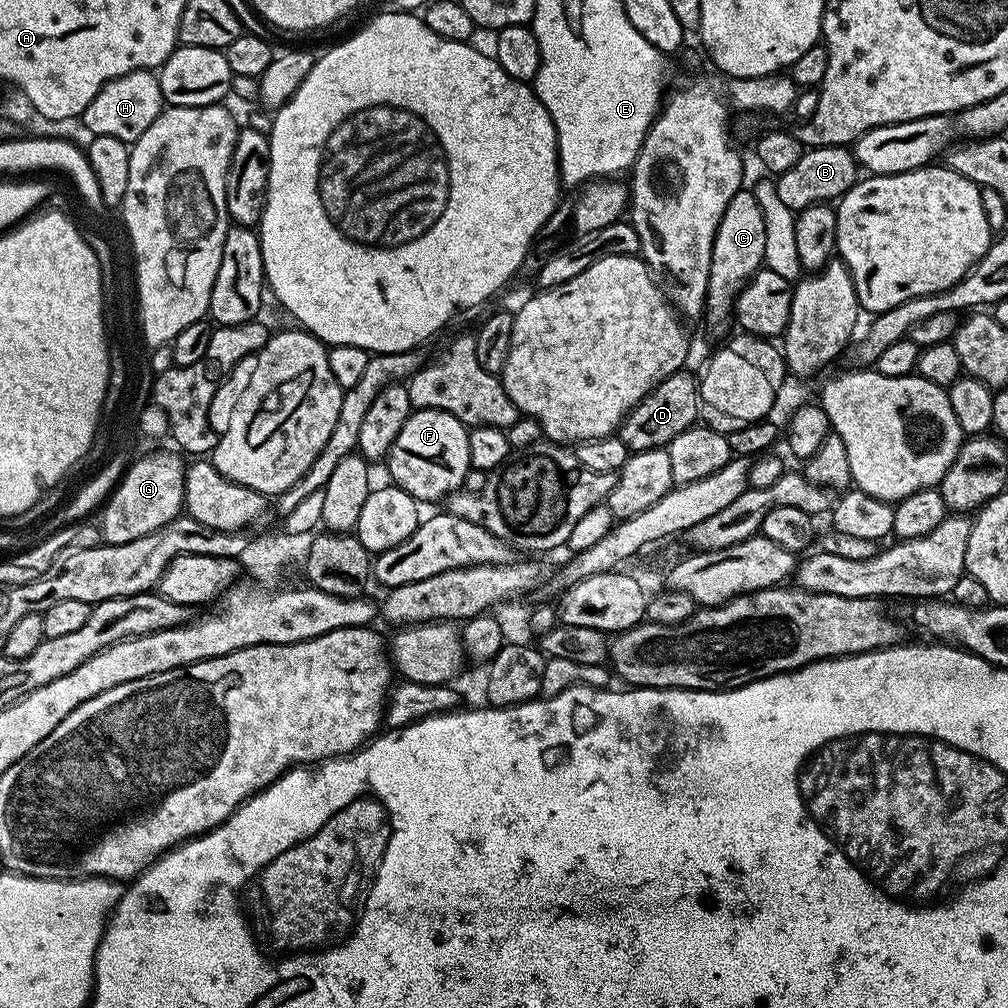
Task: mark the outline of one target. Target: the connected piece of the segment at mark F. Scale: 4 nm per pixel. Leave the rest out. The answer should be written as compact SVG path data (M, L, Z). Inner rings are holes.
M418 408L411 412L400 430L398 436L390 446L386 457L388 472L392 475L391 483L397 488L406 490L417 502L424 500L440 500L459 492L464 487L464 479L468 471L473 468L470 462L469 429L454 414L443 412L437 408Z

